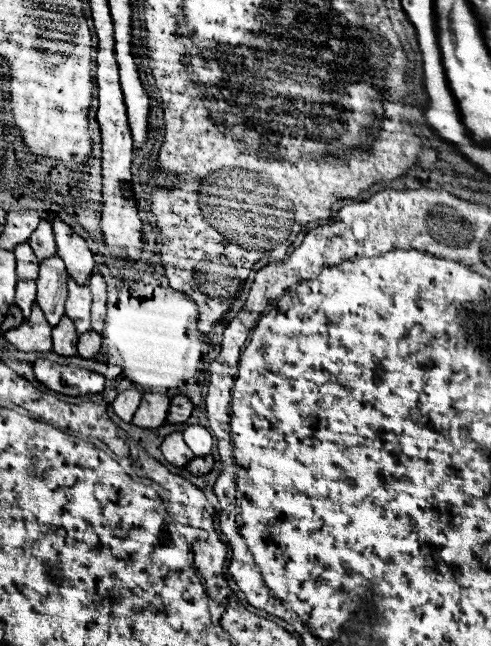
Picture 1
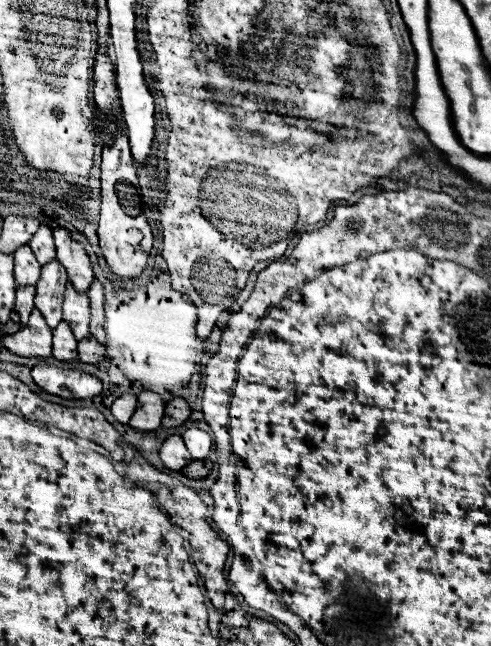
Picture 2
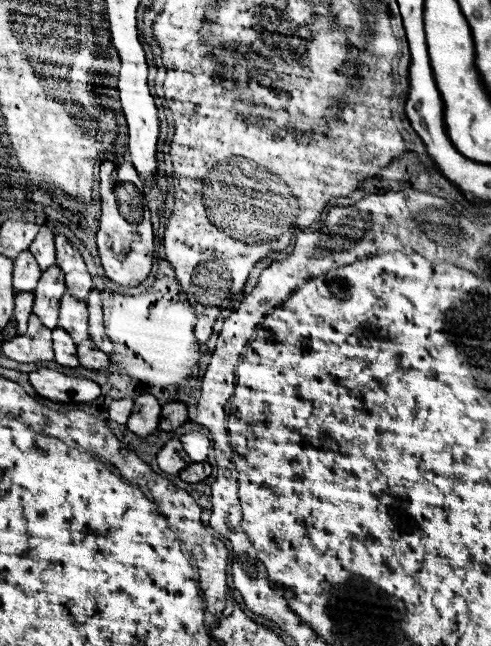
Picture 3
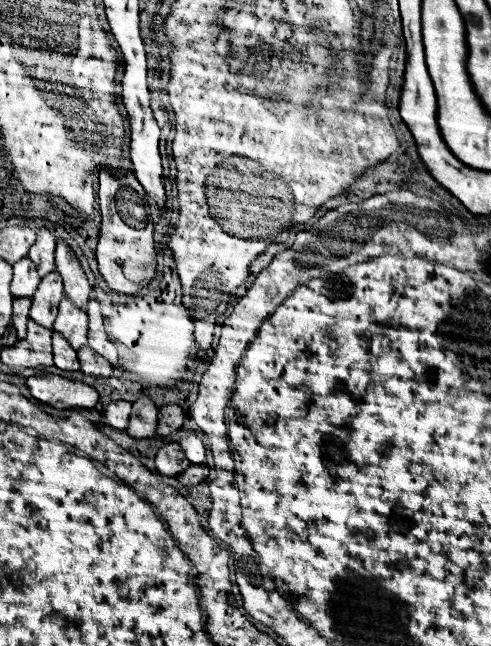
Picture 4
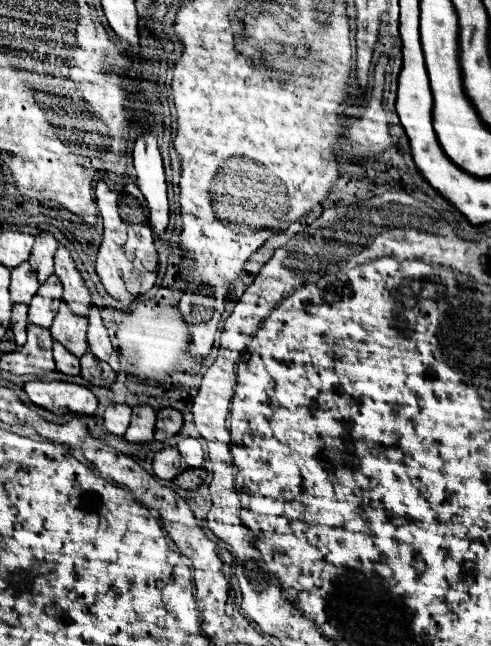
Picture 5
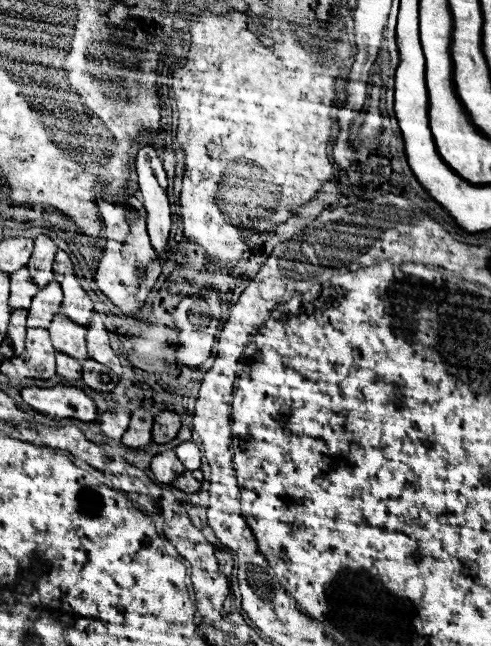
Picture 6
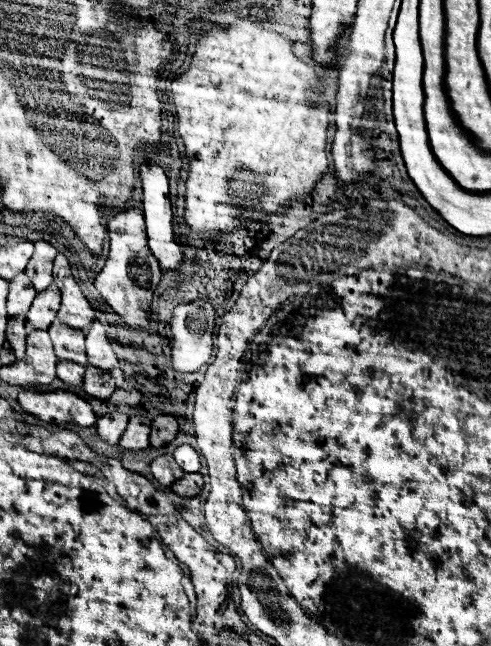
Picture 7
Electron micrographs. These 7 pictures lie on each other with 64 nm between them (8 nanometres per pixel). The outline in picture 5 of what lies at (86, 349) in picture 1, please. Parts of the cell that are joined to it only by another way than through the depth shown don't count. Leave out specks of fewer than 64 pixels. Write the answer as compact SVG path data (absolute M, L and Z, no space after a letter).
M86 352L80 358L80 364L82 364L82 376L92 384L110 386L112 382L116 382L116 372L106 362L98 360L92 352Z

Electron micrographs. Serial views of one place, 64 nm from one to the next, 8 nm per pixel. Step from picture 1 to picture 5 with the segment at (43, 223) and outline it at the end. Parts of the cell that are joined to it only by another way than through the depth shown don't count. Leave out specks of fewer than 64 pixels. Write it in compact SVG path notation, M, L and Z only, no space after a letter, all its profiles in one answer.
M50 232L36 234L36 244L30 254L30 264L34 266L34 272L40 282L50 278L54 274L54 254L58 248L58 240Z

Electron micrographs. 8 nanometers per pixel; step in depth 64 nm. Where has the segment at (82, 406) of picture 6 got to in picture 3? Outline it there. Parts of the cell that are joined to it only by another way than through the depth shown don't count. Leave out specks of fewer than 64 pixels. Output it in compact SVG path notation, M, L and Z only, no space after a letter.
M38 368L30 372L34 390L54 402L92 402L100 396L100 386L88 378L66 376L58 370Z

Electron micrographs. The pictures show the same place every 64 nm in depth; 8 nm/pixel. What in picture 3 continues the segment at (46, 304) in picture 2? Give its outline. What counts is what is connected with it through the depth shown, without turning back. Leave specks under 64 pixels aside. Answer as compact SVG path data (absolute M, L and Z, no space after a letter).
M52 266L42 272L38 288L34 290L34 314L42 320L46 328L58 326L60 298L66 292L64 274L58 266Z

